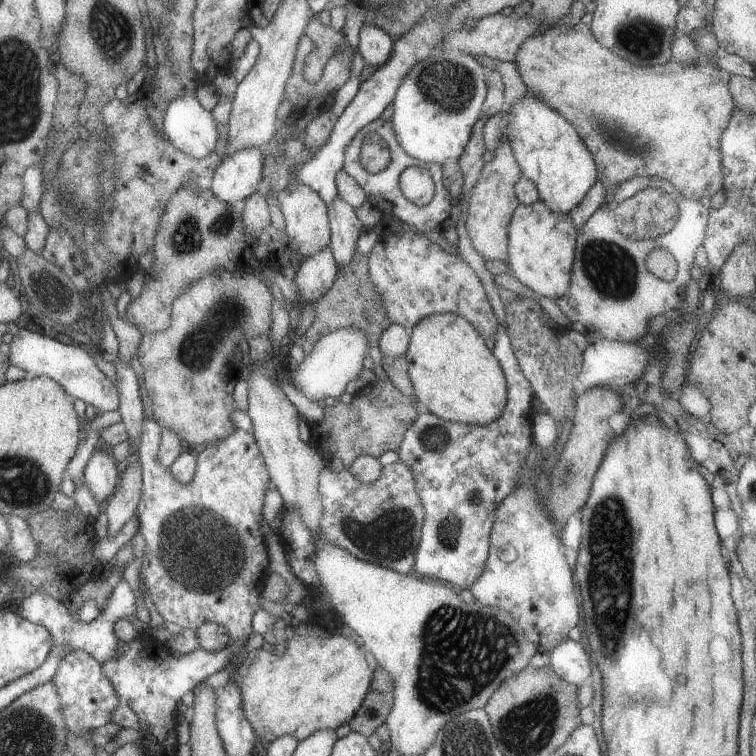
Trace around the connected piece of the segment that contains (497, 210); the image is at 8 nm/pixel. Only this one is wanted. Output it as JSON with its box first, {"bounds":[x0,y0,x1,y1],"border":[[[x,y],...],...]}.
{"bounds":[465,138,521,262],"border":[[[501,138],[492,154],[493,160],[484,163],[479,180],[469,192],[465,230],[471,246],[483,261],[507,262],[507,226],[509,226],[513,210],[518,205],[517,198],[513,194],[513,186],[519,180],[521,172],[519,165],[515,162],[508,138]]]}

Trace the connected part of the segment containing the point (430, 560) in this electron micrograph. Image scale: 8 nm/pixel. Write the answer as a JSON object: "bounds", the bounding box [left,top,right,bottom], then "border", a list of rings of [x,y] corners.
{"bounds":[396,324,534,591],"border":[[[501,324],[497,326],[497,332],[495,332],[492,353],[506,380],[507,396],[501,416],[485,426],[469,425],[445,421],[431,414],[424,407],[420,407],[415,420],[403,433],[396,449],[398,460],[411,470],[415,490],[417,490],[417,496],[424,510],[412,573],[422,578],[444,580],[447,584],[453,584],[456,591],[469,588],[481,576],[487,560],[491,524],[495,520],[495,508],[501,504],[501,500],[509,492],[513,492],[513,486],[517,484],[519,468],[529,457],[531,444],[534,442],[532,435],[533,391],[531,384],[519,368],[506,328]]]}

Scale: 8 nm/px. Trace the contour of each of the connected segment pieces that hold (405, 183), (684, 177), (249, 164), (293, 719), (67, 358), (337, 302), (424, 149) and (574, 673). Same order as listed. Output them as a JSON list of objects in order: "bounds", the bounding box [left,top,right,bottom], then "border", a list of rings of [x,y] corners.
[{"bounds":[398,165,434,207],"border":[[[422,165],[407,166],[402,170],[398,178],[402,195],[415,204],[422,207],[428,205],[434,195],[434,182],[427,168]]]},{"bounds":[514,21,734,202],"border":[[[579,21],[575,24],[557,23],[556,25],[545,28],[540,33],[533,33],[533,36],[529,36],[529,38],[526,38],[522,44],[519,45],[515,54],[514,63],[526,89],[535,96],[535,98],[539,98],[545,106],[549,106],[549,108],[555,110],[559,116],[563,116],[563,118],[575,128],[575,132],[577,132],[579,138],[583,141],[583,144],[594,158],[597,181],[601,182],[605,189],[613,188],[616,184],[621,184],[621,182],[631,180],[631,178],[657,176],[657,178],[668,180],[681,192],[681,196],[687,198],[687,200],[699,202],[702,197],[710,197],[718,190],[722,190],[723,171],[719,145],[721,133],[725,130],[729,118],[731,118],[731,114],[733,114],[734,102],[729,88],[727,88],[727,80],[729,80],[730,74],[718,69],[716,60],[709,60],[707,56],[697,56],[697,60],[695,60],[695,62],[689,62],[689,64],[677,64],[677,62],[669,60],[661,65],[645,67],[633,66],[631,62],[619,58],[619,56],[613,54],[609,49],[601,46],[591,34],[590,27]]]},{"bounds":[210,148,263,203],"border":[[[241,148],[225,156],[214,168],[210,189],[217,200],[239,203],[257,191],[263,172],[263,156],[258,148]]]},{"bounds":[236,634,373,743],"border":[[[295,634],[293,637],[288,638],[285,652],[281,652],[279,656],[275,654],[275,651],[270,650],[269,645],[245,652],[241,660],[236,664],[236,675],[239,694],[241,694],[241,710],[243,710],[243,716],[249,722],[249,726],[253,729],[255,736],[259,736],[259,738],[263,738],[263,740],[270,743],[276,738],[281,738],[281,736],[291,736],[297,742],[301,742],[304,738],[307,738],[307,736],[318,730],[335,730],[337,726],[345,724],[357,712],[359,706],[361,706],[362,700],[367,690],[369,690],[373,671],[369,668],[367,662],[365,662],[365,656],[363,656],[361,648],[353,644],[349,639],[344,639],[342,635],[331,635],[329,638],[326,638],[325,635]]]},{"bounds":[7,325,119,411],"border":[[[19,325],[18,333],[9,343],[7,358],[9,364],[21,369],[28,378],[49,376],[55,380],[72,399],[78,399],[97,411],[117,411],[119,393],[113,382],[101,373],[95,365],[94,358],[85,348],[63,344],[54,338],[31,332]]]},{"bounds":[302,249,390,345],"border":[[[356,249],[353,252],[353,260],[345,268],[338,269],[336,283],[331,285],[327,289],[327,292],[316,301],[315,304],[313,303],[315,317],[302,337],[310,342],[311,345],[315,344],[315,342],[328,332],[350,327],[363,330],[365,336],[371,340],[371,344],[375,345],[379,335],[390,323],[387,320],[385,310],[383,310],[381,298],[375,294],[375,288],[371,284],[368,274],[367,255],[361,256]]]},{"bounds":[390,49,487,166],"border":[[[437,49],[429,58],[419,60],[411,66],[411,70],[405,74],[403,82],[395,91],[392,100],[393,114],[390,116],[395,138],[407,156],[421,162],[422,165],[441,166],[443,162],[457,160],[471,138],[471,128],[479,118],[479,110],[487,94],[484,70],[481,62],[477,62],[477,58],[460,50]]]},{"bounds":[548,638,591,686],"border":[[[569,638],[559,642],[548,653],[549,666],[553,672],[569,684],[582,686],[590,680],[591,662],[580,642]]]}]

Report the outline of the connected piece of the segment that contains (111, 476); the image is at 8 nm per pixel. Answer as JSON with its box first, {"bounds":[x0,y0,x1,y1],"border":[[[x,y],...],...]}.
{"bounds":[84,447,119,506],"border":[[[100,447],[92,452],[85,468],[84,483],[91,496],[103,506],[119,485],[118,463],[114,460],[110,447]]]}

